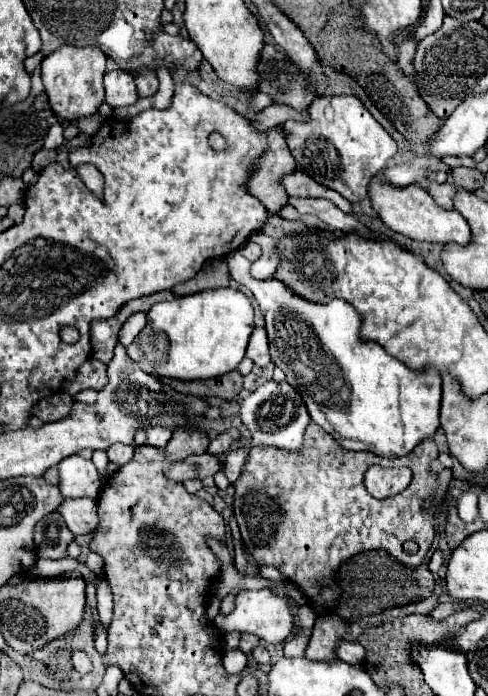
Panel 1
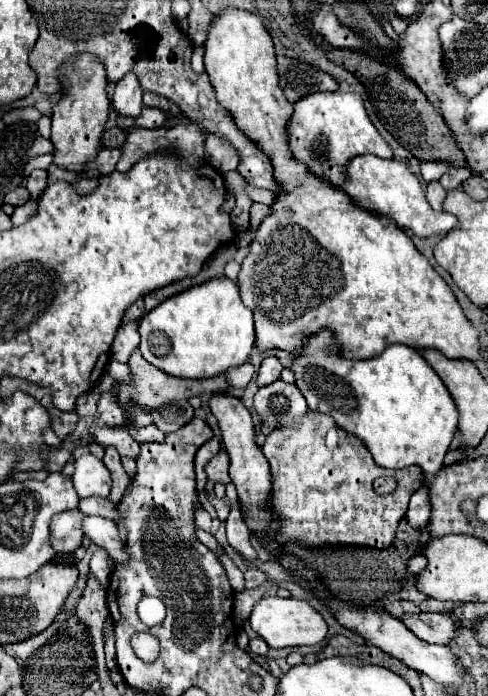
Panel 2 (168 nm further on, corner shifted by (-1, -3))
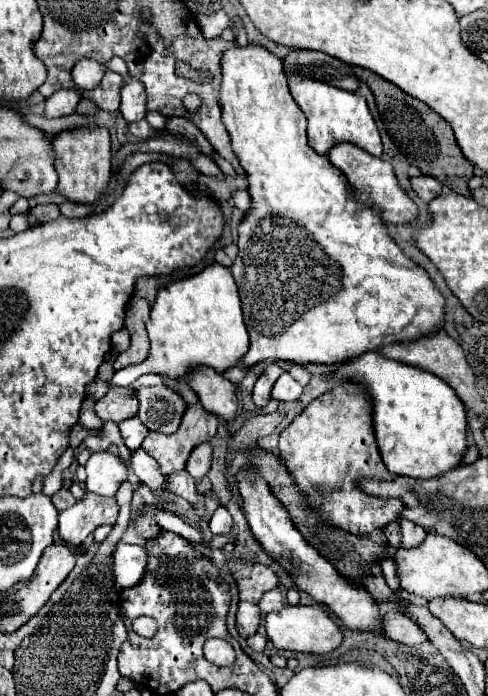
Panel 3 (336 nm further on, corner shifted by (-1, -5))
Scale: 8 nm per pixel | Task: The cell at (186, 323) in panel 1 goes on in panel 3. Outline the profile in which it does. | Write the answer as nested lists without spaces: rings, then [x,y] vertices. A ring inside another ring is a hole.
[[[213,262],[199,274],[161,288],[151,308],[147,332],[151,340],[147,360],[139,366],[127,366],[116,371],[110,380],[111,385],[128,387],[143,374],[181,378],[193,366],[211,366],[215,372],[235,366],[249,348],[249,334],[231,270]]]

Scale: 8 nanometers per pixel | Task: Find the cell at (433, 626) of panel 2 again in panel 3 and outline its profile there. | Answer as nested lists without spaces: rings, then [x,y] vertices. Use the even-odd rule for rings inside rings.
[[[391,610],[383,616],[383,624],[381,630],[387,638],[399,642],[399,644],[407,644],[407,646],[415,646],[427,640],[427,636],[423,636],[423,630],[407,616],[403,616],[401,610]]]

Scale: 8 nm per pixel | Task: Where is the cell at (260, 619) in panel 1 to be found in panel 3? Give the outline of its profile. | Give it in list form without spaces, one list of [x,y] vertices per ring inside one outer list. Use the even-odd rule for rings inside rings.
[[[285,606],[281,612],[271,612],[265,616],[265,628],[269,638],[279,650],[297,650],[305,654],[329,654],[343,642],[341,628],[331,616],[327,616],[327,610],[321,606]]]

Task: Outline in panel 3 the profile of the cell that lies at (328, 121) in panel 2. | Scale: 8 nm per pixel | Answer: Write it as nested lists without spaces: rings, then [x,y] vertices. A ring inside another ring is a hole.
[[[297,72],[289,74],[287,78],[289,78],[291,96],[295,98],[295,102],[299,104],[299,108],[305,112],[305,116],[309,120],[309,126],[307,126],[309,144],[317,154],[327,154],[339,142],[351,142],[351,144],[367,150],[369,154],[381,156],[383,146],[381,146],[379,130],[367,108],[365,98],[361,98],[353,92],[347,92],[347,90],[341,90],[341,88],[333,88],[327,82],[305,78]]]

